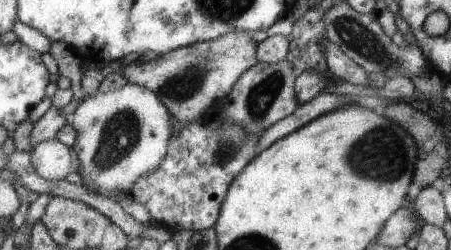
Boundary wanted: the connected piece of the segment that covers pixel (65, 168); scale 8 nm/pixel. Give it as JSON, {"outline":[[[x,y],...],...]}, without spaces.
{"outline":[[[59,139],[40,142],[33,147],[31,160],[37,174],[45,180],[60,181],[75,171],[71,167],[71,150]]]}

